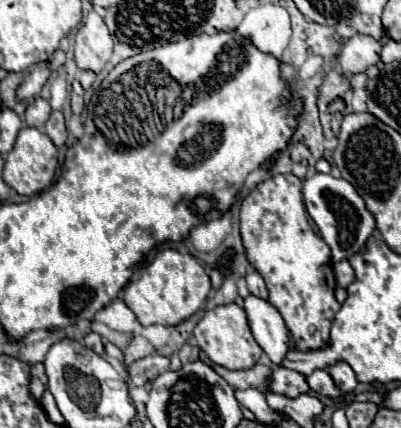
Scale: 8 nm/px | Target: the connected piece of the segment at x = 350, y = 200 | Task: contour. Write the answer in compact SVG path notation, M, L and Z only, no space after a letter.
M315 172L313 176L303 180L301 194L303 194L303 202L305 202L309 216L313 218L313 222L319 228L319 234L331 248L333 262L345 260L357 254L365 246L367 238L375 230L375 218L369 214L369 210L365 208L365 202L361 200L361 196L355 192L355 188L347 180L333 178L331 174Z

